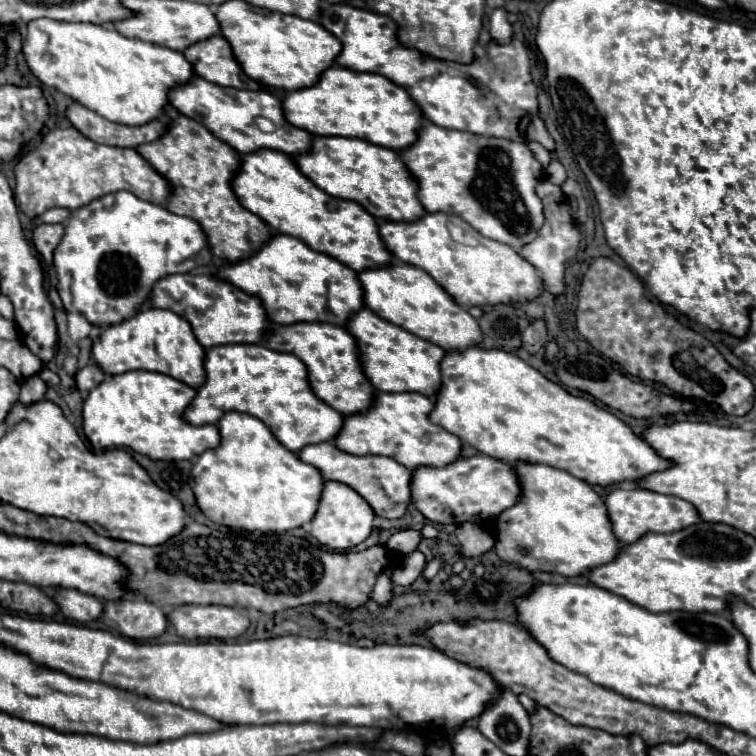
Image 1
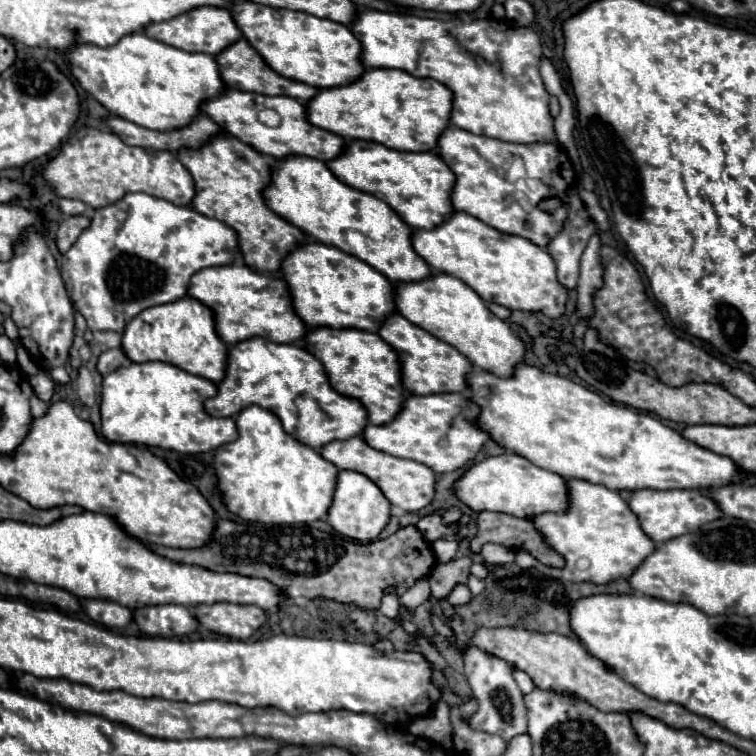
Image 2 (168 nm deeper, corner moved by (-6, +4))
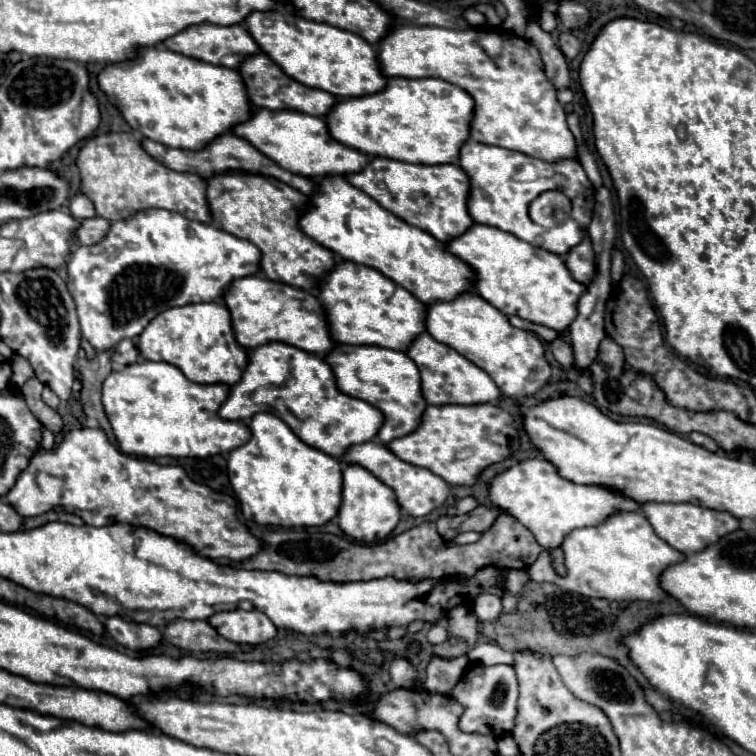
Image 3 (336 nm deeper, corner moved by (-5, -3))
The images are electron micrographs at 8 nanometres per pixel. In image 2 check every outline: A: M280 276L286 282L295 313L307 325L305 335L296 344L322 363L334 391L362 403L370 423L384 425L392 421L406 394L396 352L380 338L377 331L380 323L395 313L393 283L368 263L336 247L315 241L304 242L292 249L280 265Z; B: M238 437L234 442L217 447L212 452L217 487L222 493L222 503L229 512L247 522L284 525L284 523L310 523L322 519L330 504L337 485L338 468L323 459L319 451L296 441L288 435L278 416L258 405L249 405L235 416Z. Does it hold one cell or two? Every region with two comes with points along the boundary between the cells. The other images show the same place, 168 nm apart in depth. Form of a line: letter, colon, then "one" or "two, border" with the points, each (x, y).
A: two, border (307, 328), (324, 325), (334, 328), (353, 327), (376, 332)
B: one

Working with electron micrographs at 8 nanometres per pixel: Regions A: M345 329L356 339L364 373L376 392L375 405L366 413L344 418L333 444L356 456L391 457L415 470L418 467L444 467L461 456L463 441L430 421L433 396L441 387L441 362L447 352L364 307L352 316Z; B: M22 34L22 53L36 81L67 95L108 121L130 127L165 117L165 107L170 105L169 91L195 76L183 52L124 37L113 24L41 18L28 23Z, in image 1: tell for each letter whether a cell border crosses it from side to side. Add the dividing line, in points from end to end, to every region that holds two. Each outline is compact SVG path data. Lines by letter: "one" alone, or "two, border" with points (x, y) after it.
A: two, border (377, 392), (420, 392), (432, 398)
B: one

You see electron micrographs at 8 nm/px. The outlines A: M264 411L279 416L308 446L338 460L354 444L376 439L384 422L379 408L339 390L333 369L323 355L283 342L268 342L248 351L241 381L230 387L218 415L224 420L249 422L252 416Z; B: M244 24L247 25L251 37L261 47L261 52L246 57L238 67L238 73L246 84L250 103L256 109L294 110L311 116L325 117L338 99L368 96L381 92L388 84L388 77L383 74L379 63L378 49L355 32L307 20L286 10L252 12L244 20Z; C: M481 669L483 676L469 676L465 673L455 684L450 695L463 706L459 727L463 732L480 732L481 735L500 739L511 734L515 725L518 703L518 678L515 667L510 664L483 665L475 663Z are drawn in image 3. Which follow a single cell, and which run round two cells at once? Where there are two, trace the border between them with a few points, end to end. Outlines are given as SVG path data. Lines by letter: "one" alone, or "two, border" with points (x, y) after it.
A: one
B: two, border (261, 51), (266, 53), (289, 76), (311, 87), (324, 89), (337, 99)
C: one

